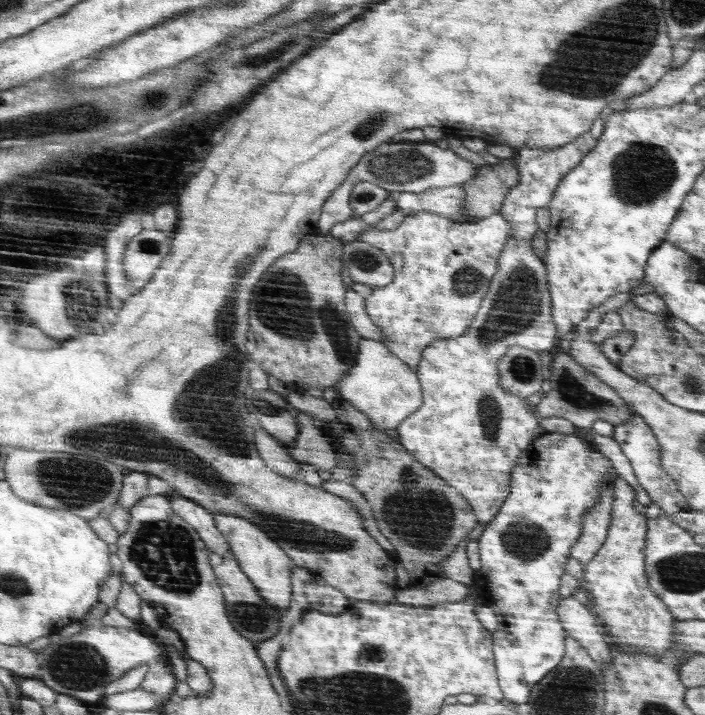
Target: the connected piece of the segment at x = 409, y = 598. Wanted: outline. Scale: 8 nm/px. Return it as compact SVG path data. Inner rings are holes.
M444 578L432 582L424 588L412 586L408 586L406 589L400 588L396 600L412 606L433 607L466 600L468 594L470 594L470 585Z

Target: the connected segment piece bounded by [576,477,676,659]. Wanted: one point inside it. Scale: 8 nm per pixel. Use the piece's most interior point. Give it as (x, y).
(628, 612)

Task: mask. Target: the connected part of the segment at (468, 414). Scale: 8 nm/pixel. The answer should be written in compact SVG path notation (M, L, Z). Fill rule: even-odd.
M601 115L590 130L573 143L555 149L522 148L516 151L515 160L520 169L521 182L509 192L499 214L512 226L512 239L501 252L499 270L493 277L488 294L481 303L477 318L472 326L458 338L438 339L424 351L420 366L416 368L418 380L424 392L424 404L420 410L394 428L398 440L426 468L433 469L442 479L448 481L472 505L477 520L488 523L498 512L510 493L510 470L522 456L525 448L532 445L533 432L540 427L536 406L531 406L526 398L514 396L501 386L501 372L498 363L504 359L511 347L523 347L534 353L551 350L555 346L556 321L553 319L552 294L549 293L548 269L537 257L533 247L533 236L540 231L537 212L548 207L556 194L560 180L580 164L580 160L598 144L604 132L606 119Z

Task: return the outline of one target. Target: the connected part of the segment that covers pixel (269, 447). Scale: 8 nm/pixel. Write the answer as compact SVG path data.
M257 425L254 431L254 444L256 444L258 454L270 470L288 478L300 478L300 463L286 452L281 441L270 436Z

